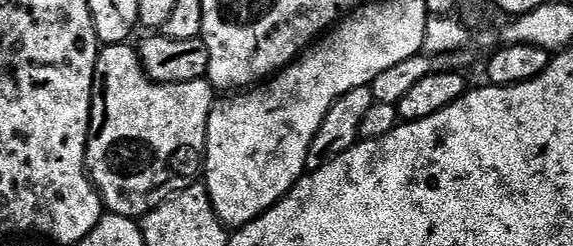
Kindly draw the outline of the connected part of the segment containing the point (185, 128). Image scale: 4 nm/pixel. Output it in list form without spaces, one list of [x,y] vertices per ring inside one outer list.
[[[130,43],[108,44],[100,47],[97,66],[95,67],[95,85],[91,95],[91,129],[87,135],[87,174],[91,177],[95,191],[99,193],[103,200],[103,207],[108,213],[116,216],[130,216],[132,218],[142,218],[158,206],[164,204],[170,196],[188,188],[200,175],[205,164],[205,153],[207,151],[207,123],[209,114],[217,103],[217,92],[210,80],[194,80],[193,82],[177,82],[176,84],[159,84],[155,80],[147,77],[147,72],[143,64],[139,61],[138,51]]]

